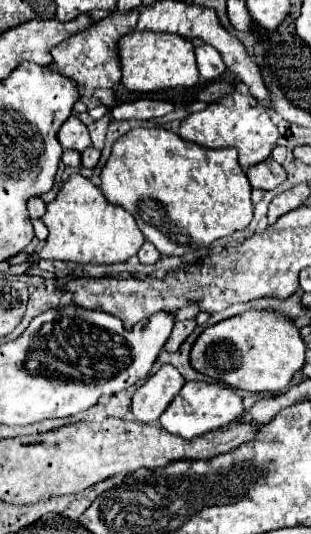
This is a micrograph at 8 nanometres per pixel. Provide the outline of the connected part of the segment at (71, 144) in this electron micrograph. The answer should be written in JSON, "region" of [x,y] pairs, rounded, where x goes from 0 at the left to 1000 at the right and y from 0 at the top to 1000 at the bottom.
{"region":[[[222,217],[203,228],[203,236],[183,247],[183,262],[203,277],[235,277],[248,285],[267,285],[293,270],[280,236],[248,217]]]}

